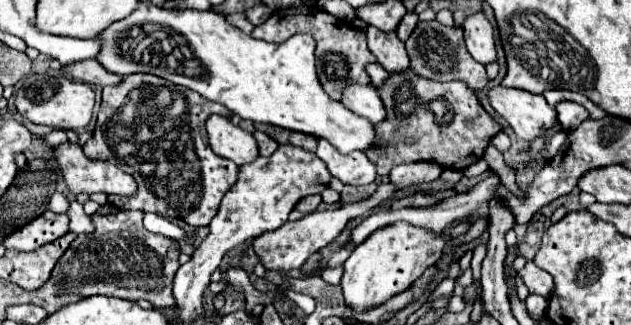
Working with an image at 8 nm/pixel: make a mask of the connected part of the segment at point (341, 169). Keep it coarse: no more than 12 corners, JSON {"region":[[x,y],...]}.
{"region":[[328,140],[316,156],[332,176],[360,186],[376,180],[376,164],[364,152],[342,154]]}

